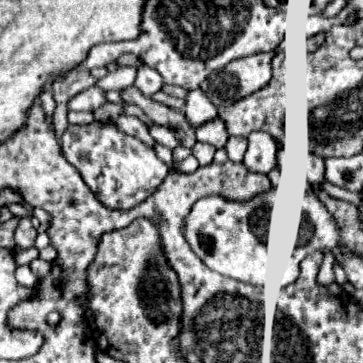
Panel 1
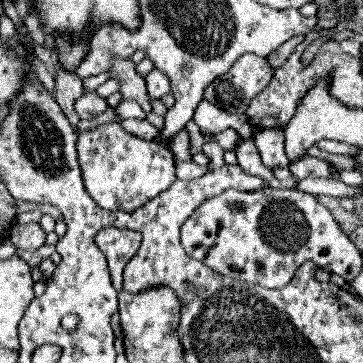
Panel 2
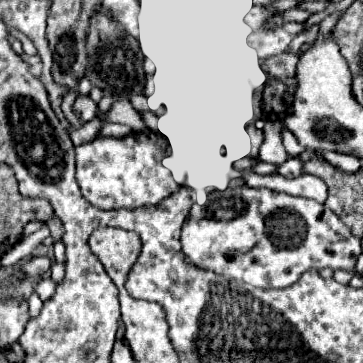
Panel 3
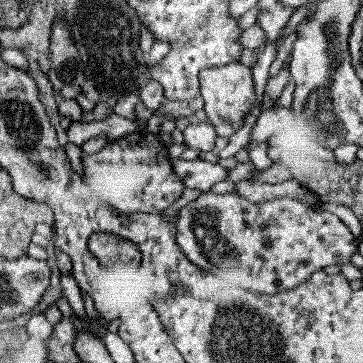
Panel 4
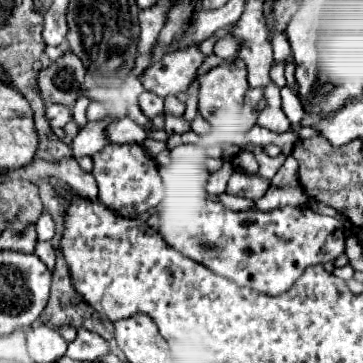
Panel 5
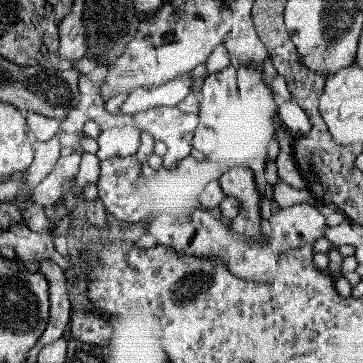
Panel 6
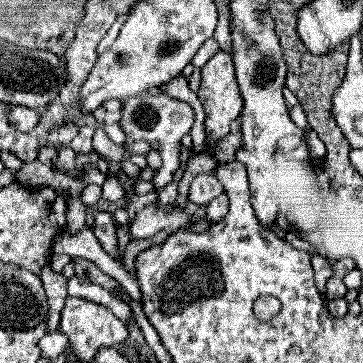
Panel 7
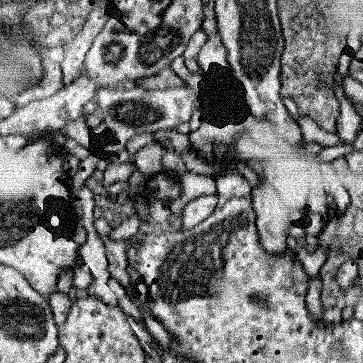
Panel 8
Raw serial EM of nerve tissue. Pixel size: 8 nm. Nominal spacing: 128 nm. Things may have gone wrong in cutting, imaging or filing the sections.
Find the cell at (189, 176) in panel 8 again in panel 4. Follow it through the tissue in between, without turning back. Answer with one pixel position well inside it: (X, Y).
(246, 171)

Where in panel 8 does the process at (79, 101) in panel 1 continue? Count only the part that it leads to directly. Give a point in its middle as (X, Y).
(0, 108)

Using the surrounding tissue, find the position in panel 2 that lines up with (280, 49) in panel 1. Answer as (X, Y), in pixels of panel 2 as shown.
(288, 50)

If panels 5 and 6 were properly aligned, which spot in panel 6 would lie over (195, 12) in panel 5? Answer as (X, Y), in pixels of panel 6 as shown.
(197, 21)

